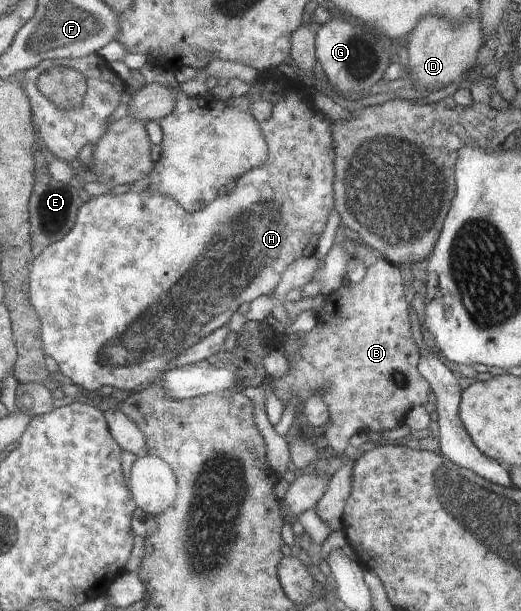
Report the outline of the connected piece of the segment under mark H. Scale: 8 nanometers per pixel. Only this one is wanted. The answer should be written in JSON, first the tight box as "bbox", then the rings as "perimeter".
{"bbox":[28,91,335,391],"perimeter":[[[291,91],[285,92],[284,96],[274,103],[272,117],[259,123],[268,147],[267,161],[241,177],[233,193],[217,197],[205,209],[200,209],[195,213],[189,213],[179,207],[173,198],[151,192],[149,189],[143,190],[142,193],[126,193],[123,189],[118,189],[98,199],[90,197],[85,204],[79,206],[71,231],[58,242],[49,244],[33,259],[30,265],[28,288],[30,289],[30,304],[37,312],[41,328],[42,351],[55,359],[59,365],[59,375],[62,375],[66,381],[89,391],[100,389],[103,385],[111,385],[123,391],[136,391],[141,387],[156,383],[160,375],[169,369],[170,359],[189,349],[217,328],[227,325],[242,302],[252,302],[262,295],[273,294],[273,289],[290,263],[299,257],[315,255],[319,237],[334,207],[332,185],[335,175],[335,152],[332,125],[327,117],[322,116],[321,112],[314,110],[314,107],[304,100],[301,93]]]}

